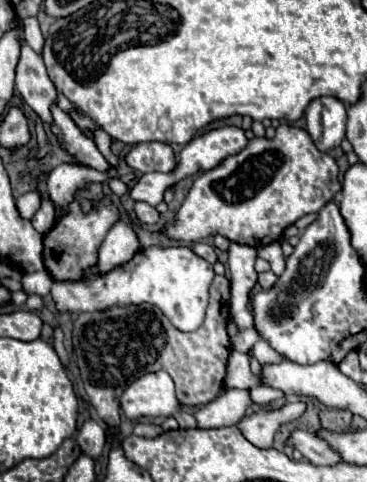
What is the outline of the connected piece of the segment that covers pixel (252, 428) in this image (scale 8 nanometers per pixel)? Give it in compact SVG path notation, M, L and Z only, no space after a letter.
M295 401L295 403L285 403L279 409L269 409L269 411L261 409L253 415L245 415L237 423L237 427L249 443L253 443L259 449L269 449L273 445L273 437L277 429L303 415L305 407L307 405L303 401Z

